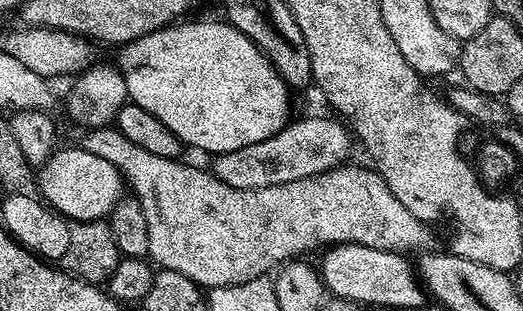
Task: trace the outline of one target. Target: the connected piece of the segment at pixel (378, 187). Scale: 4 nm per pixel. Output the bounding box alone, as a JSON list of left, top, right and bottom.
[81,126,412,289]

